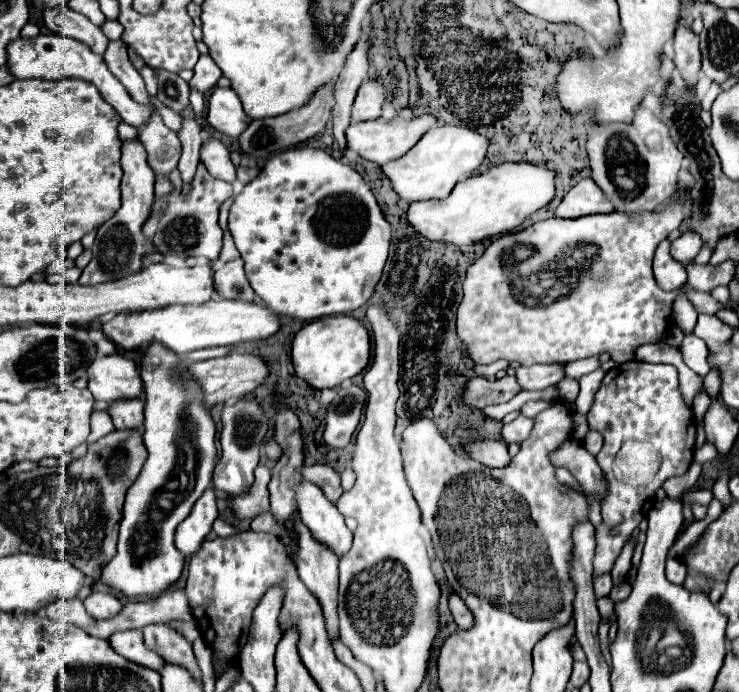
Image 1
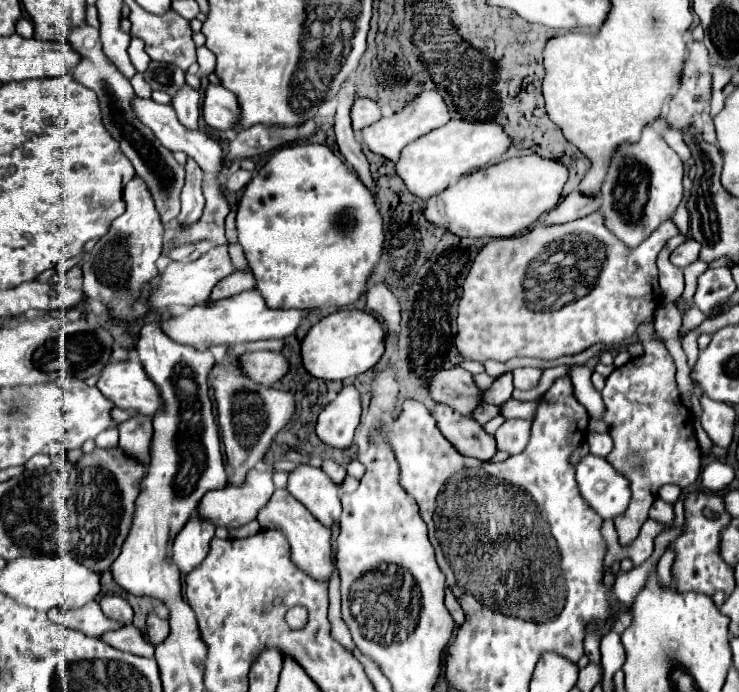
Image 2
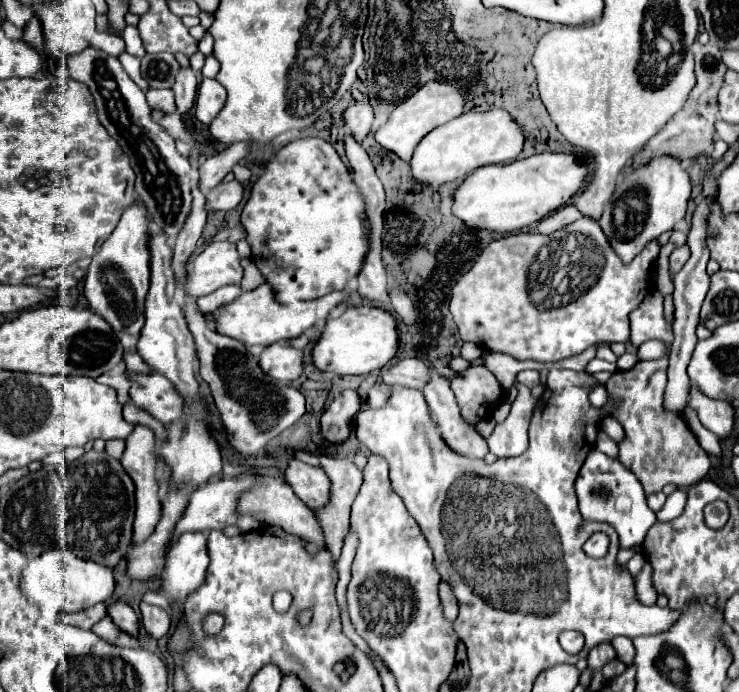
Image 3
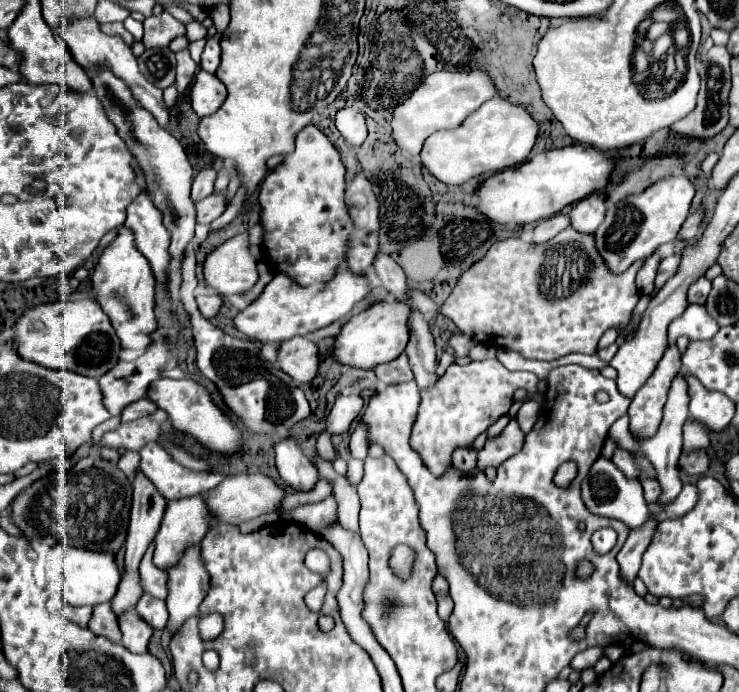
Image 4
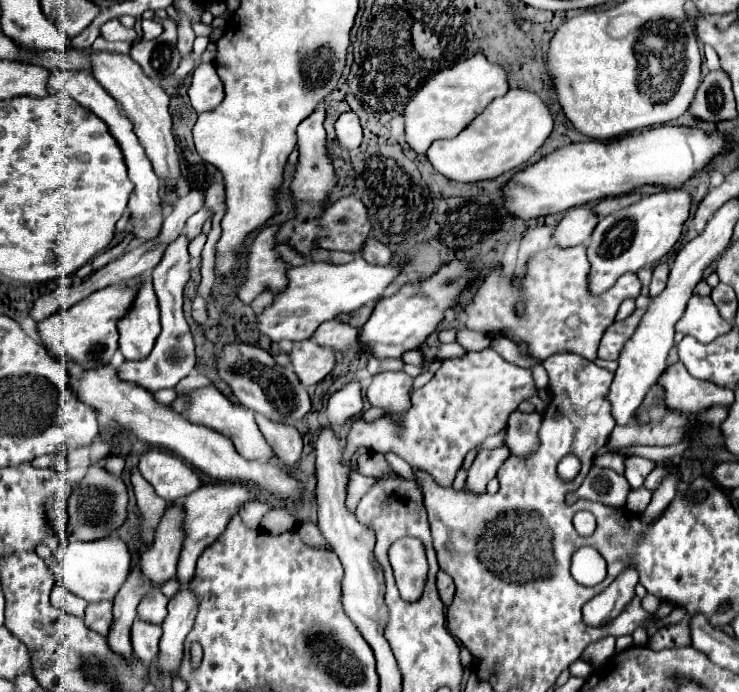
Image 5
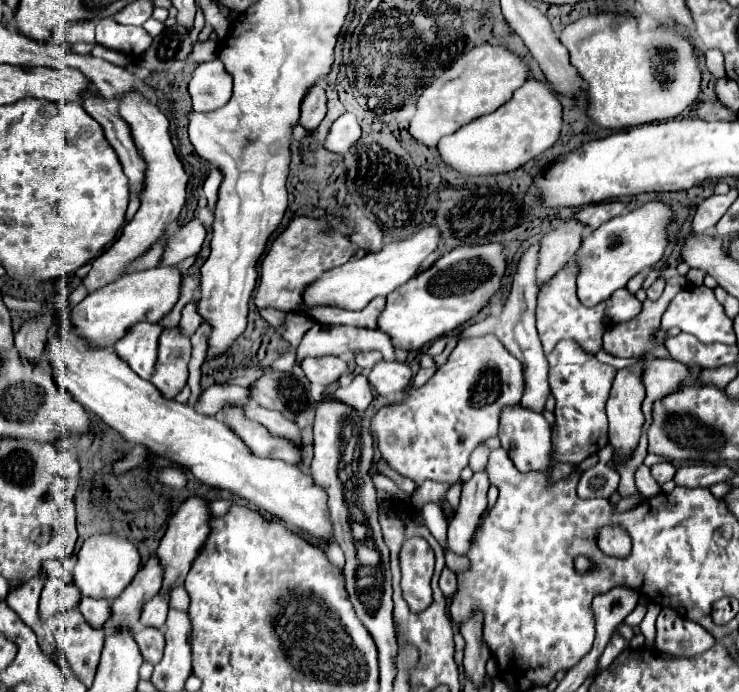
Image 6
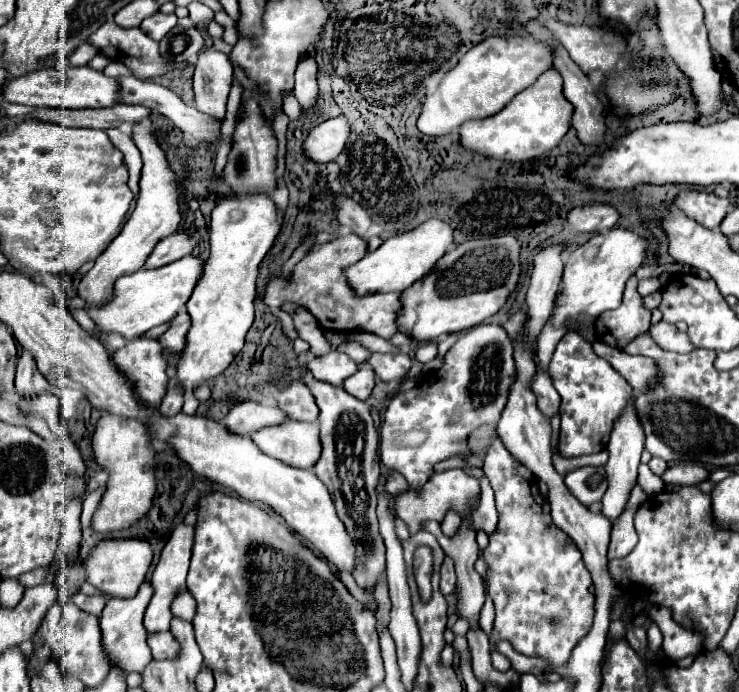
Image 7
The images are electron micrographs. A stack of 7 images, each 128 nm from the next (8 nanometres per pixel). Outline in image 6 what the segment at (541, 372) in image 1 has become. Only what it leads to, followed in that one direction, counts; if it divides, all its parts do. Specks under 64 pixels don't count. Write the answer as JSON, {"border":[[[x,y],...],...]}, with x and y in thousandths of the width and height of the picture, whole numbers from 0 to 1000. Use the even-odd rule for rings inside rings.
{"border":[[[671,486],[628,488],[612,506],[606,523],[590,535],[590,540],[571,561],[552,561],[549,575],[541,584],[528,584],[512,592],[503,604],[501,618],[512,636],[512,650],[525,671],[544,688],[555,691],[563,702],[574,694],[590,697],[620,697],[625,676],[633,673],[639,650],[658,633],[674,627],[674,604],[682,584],[701,584],[709,566],[706,526],[671,491]]]}

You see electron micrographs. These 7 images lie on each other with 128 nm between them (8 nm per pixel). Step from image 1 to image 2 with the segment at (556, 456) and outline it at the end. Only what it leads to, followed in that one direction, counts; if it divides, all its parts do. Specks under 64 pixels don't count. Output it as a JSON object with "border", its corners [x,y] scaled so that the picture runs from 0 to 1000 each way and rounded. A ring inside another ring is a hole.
{"border":[[[793,656],[779,673],[779,697],[790,725],[815,750],[831,751],[853,728],[853,694],[820,662]]]}

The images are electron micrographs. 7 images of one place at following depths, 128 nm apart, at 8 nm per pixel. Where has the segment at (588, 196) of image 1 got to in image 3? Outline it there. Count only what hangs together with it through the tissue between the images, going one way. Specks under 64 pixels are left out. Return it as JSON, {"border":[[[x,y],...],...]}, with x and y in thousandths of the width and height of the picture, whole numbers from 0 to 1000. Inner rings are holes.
{"border":[[[769,295],[769,298],[763,298],[763,301],[742,309],[739,315],[733,315],[733,318],[728,321],[725,332],[728,332],[731,338],[747,338],[747,335],[752,335],[752,332],[758,332],[758,329],[779,321],[782,315],[788,315],[788,309],[779,303],[777,295]]]}

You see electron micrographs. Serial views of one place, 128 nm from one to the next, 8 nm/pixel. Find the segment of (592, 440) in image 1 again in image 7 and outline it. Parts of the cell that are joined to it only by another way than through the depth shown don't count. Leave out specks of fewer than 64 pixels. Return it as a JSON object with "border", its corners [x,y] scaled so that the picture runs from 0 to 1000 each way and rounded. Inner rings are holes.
{"border":[[[867,669],[863,676],[863,701],[874,711],[874,714],[890,714],[899,705],[899,697],[893,694],[893,688],[888,688],[876,671]]]}

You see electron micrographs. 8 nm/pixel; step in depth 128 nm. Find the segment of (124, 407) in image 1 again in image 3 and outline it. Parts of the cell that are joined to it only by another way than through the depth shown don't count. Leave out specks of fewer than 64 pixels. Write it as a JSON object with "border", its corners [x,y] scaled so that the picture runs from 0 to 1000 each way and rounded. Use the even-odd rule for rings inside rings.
{"border":[[[187,613],[181,618],[181,624],[171,633],[171,653],[165,659],[165,673],[184,702],[184,751],[181,751],[179,786],[200,777],[208,769],[208,763],[217,751],[217,705],[214,705],[214,697],[211,697],[208,645],[211,645],[208,624],[200,616],[192,616],[192,613]]]}

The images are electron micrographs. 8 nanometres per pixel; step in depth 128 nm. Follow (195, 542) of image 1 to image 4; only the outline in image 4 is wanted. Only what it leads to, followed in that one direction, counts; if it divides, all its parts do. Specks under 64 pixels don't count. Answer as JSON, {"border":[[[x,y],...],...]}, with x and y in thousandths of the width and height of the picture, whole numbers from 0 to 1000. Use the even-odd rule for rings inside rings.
{"border":[[[254,792],[249,806],[238,821],[227,824],[227,910],[238,916],[249,896],[268,890],[268,876],[273,873],[281,855],[281,827],[271,809],[271,792]]]}

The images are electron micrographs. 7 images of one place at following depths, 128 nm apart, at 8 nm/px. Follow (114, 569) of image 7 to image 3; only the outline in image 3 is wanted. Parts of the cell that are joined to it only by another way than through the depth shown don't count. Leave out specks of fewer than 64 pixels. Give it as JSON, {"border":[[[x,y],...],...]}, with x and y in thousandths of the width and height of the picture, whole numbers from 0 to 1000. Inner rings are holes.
{"border":[[[76,792],[38,812],[38,818],[32,821],[30,855],[57,882],[106,884],[108,879],[122,879],[124,873],[143,870],[152,861],[154,829],[146,818],[130,815],[124,809],[111,809],[87,792]]]}

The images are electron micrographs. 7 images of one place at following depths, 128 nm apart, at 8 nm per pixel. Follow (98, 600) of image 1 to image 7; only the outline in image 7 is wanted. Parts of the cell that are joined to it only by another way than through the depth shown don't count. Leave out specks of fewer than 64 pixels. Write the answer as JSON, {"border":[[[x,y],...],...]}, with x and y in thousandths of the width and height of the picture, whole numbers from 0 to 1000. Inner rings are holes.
{"border":[[[214,913],[200,919],[200,934],[208,954],[230,954],[233,948],[238,948],[238,942],[244,942],[244,931],[238,931],[233,913]]]}

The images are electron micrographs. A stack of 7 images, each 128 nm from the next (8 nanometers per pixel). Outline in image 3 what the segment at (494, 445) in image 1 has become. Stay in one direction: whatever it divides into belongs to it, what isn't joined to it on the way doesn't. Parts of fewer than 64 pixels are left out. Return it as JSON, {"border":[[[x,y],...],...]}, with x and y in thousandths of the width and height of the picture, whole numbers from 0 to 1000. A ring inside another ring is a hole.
{"border":[[[576,523],[576,526],[579,526],[579,535],[585,538],[585,543],[571,566],[574,566],[585,604],[590,607],[601,639],[625,659],[655,662],[660,656],[658,636],[641,621],[641,616],[636,616],[625,607],[622,590],[617,587],[614,566],[609,564],[606,549],[601,549],[601,543],[595,543],[582,523]]]}

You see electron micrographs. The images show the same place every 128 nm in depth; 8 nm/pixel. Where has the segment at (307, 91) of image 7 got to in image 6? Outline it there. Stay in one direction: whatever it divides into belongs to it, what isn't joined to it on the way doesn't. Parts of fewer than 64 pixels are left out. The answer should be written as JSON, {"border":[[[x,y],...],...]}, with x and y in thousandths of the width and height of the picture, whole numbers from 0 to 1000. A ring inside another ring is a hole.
{"border":[[[425,121],[414,133],[414,139],[406,150],[406,179],[414,188],[425,188],[425,185],[430,185],[430,179],[436,176],[438,168],[441,168],[441,136],[433,127],[433,121]]]}

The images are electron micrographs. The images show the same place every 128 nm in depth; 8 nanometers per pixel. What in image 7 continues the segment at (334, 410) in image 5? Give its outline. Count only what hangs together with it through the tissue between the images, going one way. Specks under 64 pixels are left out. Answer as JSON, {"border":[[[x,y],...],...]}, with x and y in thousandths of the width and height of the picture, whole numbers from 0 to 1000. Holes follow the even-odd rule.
{"border":[[[487,532],[482,540],[471,543],[465,549],[465,561],[476,572],[482,572],[484,578],[495,578],[503,569],[503,561],[506,561],[506,538],[503,538],[503,532]]]}

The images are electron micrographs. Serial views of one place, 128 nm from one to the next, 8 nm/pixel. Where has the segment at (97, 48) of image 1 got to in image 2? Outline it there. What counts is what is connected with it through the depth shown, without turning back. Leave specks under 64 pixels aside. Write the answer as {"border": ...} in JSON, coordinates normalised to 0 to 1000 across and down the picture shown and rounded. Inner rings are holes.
{"border":[[[119,35],[100,40],[95,46],[95,64],[97,64],[97,72],[108,78],[108,92],[97,101],[100,116],[130,133],[133,147],[138,153],[138,176],[143,188],[162,208],[165,220],[173,225],[173,231],[184,243],[184,254],[192,257],[195,266],[200,269],[219,324],[230,327],[244,309],[244,277],[249,269],[249,240],[244,240],[235,231],[233,220],[222,214],[217,202],[211,202],[206,188],[200,188],[195,179],[189,179],[189,173],[184,173],[184,165],[179,162],[179,139],[184,136],[176,124],[176,116],[168,107],[162,107],[160,98],[138,75],[133,43]]]}

